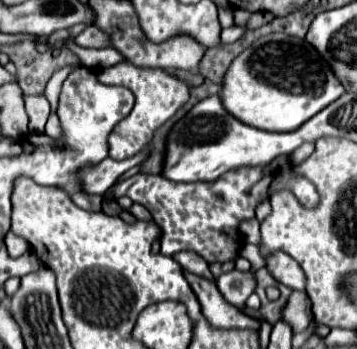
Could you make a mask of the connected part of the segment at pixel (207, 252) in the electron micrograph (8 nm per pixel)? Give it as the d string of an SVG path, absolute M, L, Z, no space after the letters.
M290 157L274 159L270 167L242 167L242 171L228 171L222 179L214 183L174 183L162 175L138 173L130 179L116 183L108 193L118 199L128 195L134 203L144 205L154 221L162 229L162 253L174 255L178 251L190 249L202 255L208 263L236 259L236 251L242 245L242 235L238 223L254 217L256 205L270 197L278 189L292 189L296 199L306 207L314 209L320 203L316 187L302 177L294 177Z

